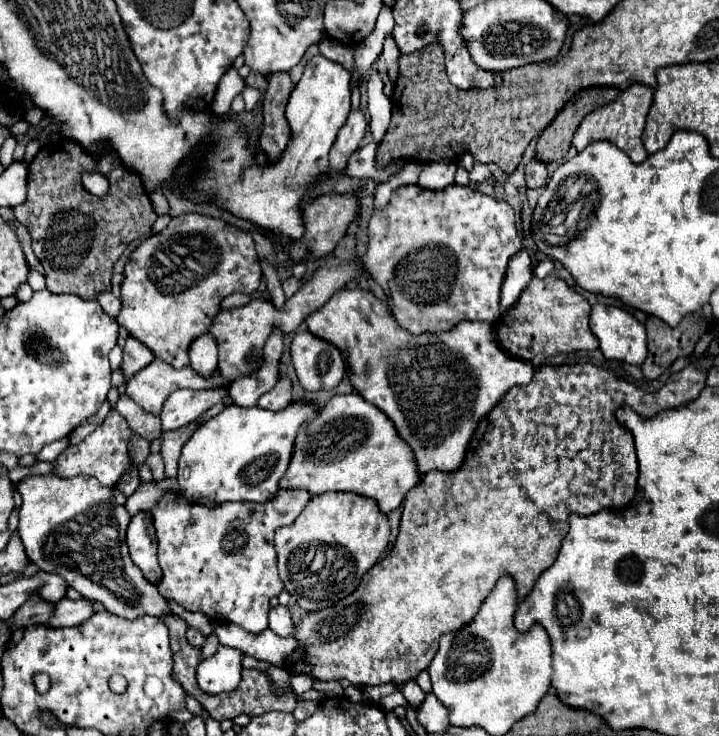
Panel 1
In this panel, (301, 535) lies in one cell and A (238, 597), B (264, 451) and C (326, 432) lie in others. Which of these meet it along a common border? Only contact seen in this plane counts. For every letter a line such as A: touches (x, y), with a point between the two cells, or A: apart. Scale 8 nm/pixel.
A: touches (274, 546)
B: apart
C: touches (357, 494)

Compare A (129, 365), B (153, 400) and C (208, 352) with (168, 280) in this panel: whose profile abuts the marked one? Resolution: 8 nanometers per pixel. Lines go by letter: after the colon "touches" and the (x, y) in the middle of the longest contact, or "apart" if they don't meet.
A: touches (143, 344)
B: touches (170, 364)
C: touches (190, 344)

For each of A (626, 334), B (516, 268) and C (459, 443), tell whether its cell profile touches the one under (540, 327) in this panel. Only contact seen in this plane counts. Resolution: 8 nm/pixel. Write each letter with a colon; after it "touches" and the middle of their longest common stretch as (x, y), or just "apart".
A: touches (591, 329)
B: touches (519, 295)
C: touches (508, 352)

